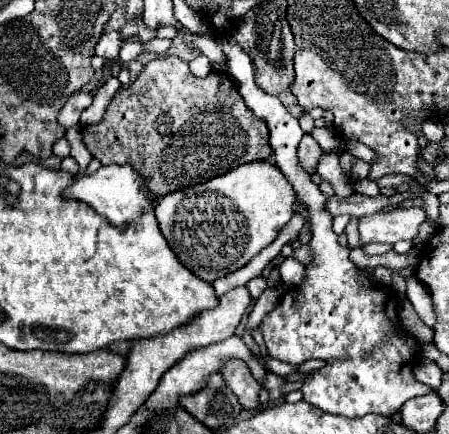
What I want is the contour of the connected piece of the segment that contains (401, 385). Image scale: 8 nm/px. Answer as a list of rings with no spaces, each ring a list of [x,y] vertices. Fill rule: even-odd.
[[[226,36],[222,40],[222,50],[228,56],[228,72],[230,72],[232,80],[236,82],[236,88],[242,94],[246,106],[252,110],[252,114],[256,118],[266,122],[266,126],[270,130],[270,146],[272,146],[274,156],[276,156],[276,166],[292,182],[300,200],[306,202],[308,212],[310,212],[310,224],[312,224],[310,248],[314,250],[314,260],[310,266],[306,266],[306,282],[294,290],[286,292],[280,300],[280,304],[260,324],[260,330],[262,330],[262,336],[266,342],[266,350],[270,356],[274,356],[282,362],[290,362],[290,364],[294,364],[294,362],[300,364],[300,362],[304,362],[304,358],[318,358],[318,360],[326,362],[326,366],[312,372],[302,386],[304,400],[310,402],[312,406],[318,406],[324,412],[342,414],[348,418],[360,418],[360,416],[366,416],[372,412],[382,414],[382,416],[390,416],[392,412],[400,410],[400,406],[406,400],[430,392],[430,388],[426,384],[416,382],[412,376],[412,368],[416,362],[416,352],[412,350],[414,338],[402,334],[402,330],[400,330],[396,294],[386,286],[384,288],[374,286],[370,290],[360,286],[360,282],[356,280],[358,268],[348,258],[348,248],[342,248],[338,244],[336,234],[332,232],[332,216],[324,210],[328,196],[320,192],[320,188],[310,180],[308,174],[304,174],[304,170],[300,170],[300,164],[296,162],[296,148],[300,144],[300,138],[304,136],[298,120],[284,108],[284,104],[276,96],[270,96],[256,86],[252,60],[248,54],[244,54],[244,50],[240,50],[240,46],[236,46],[236,40],[232,36]]]

